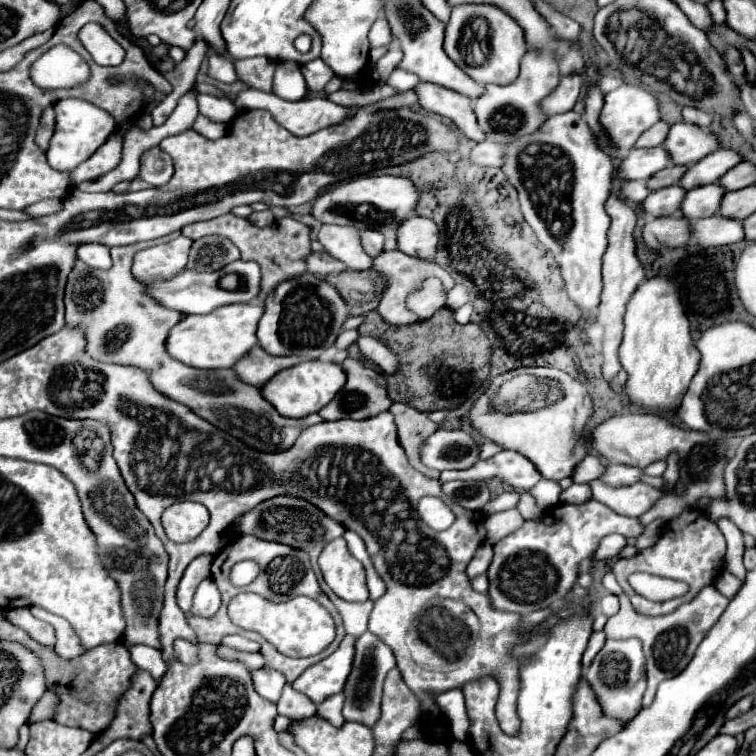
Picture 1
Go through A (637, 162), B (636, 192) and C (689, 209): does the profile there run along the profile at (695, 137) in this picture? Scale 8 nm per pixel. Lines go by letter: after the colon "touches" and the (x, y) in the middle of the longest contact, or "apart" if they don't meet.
A: touches (666, 153)
B: apart
C: apart

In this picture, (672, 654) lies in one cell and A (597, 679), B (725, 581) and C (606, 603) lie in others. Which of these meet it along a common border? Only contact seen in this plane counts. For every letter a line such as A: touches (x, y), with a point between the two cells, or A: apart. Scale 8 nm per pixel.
A: touches (644, 662)
B: touches (720, 592)
C: touches (619, 608)

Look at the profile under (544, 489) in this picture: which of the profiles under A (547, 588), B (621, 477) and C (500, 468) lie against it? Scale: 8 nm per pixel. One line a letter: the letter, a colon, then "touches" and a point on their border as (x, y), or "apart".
A: touches (552, 506)
B: apart
C: touches (534, 484)

